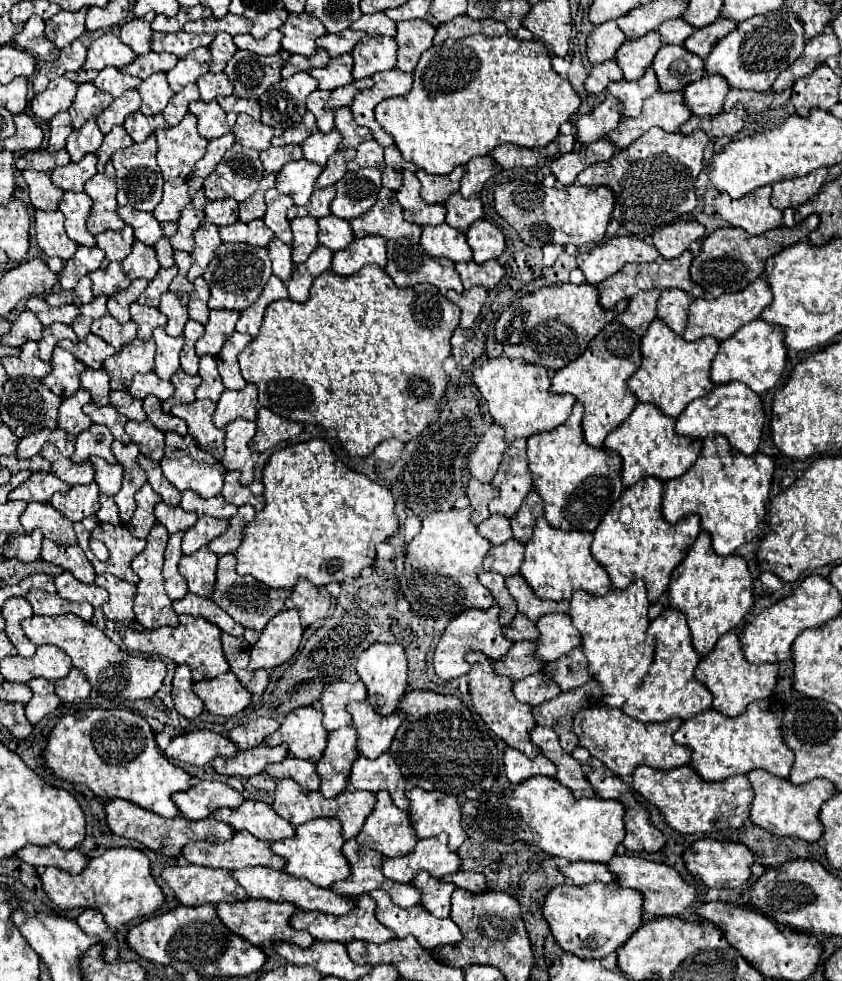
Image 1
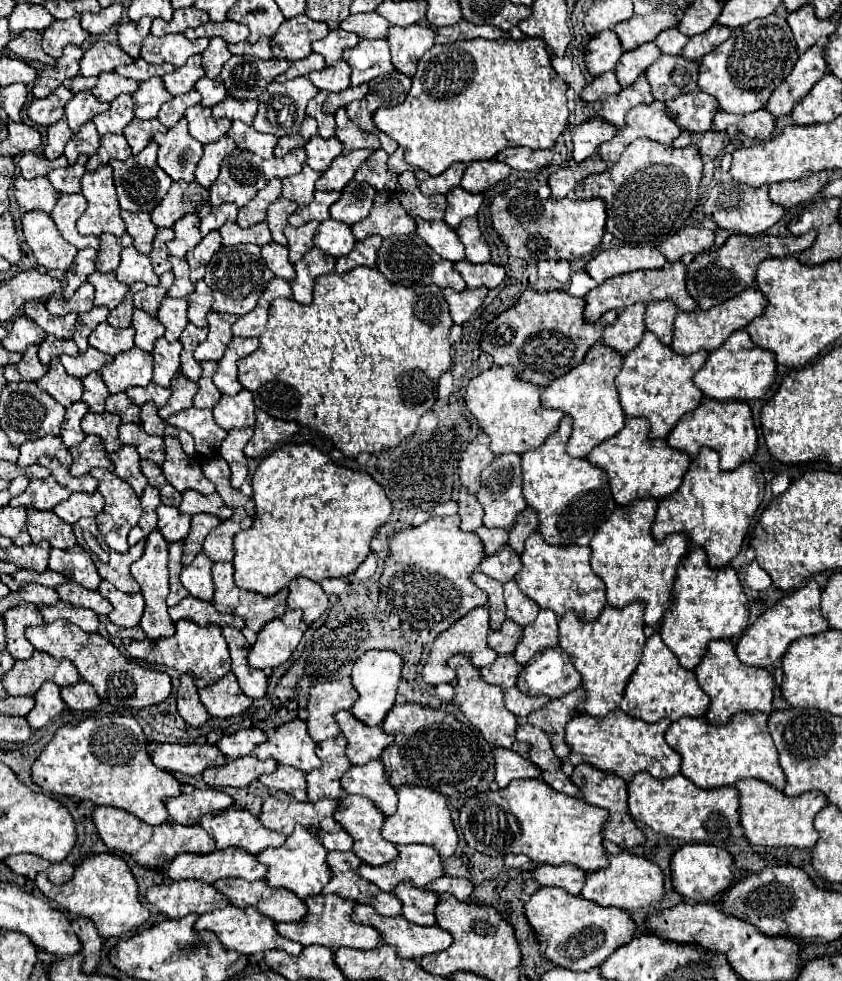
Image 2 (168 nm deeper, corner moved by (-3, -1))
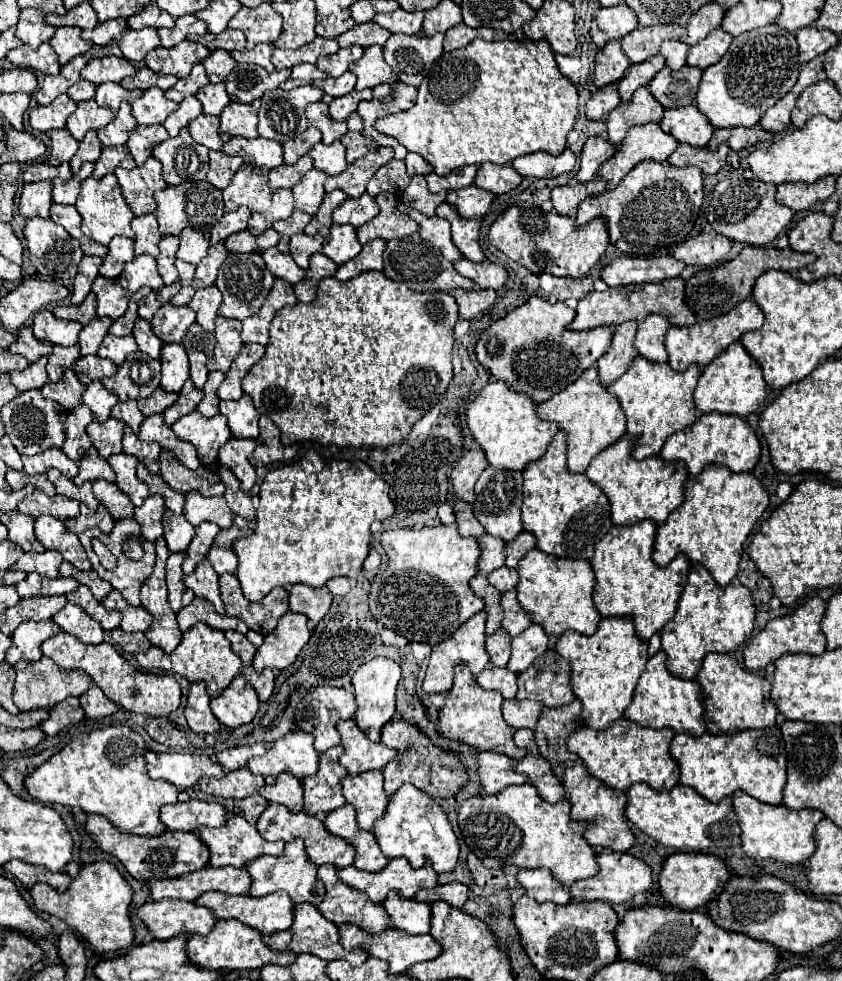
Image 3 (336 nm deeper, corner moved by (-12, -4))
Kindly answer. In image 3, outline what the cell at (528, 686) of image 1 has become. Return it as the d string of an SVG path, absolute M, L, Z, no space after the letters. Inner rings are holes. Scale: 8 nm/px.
M512 698L512 700L504 700L504 704L502 704L504 720L514 730L520 730L520 728L534 730L540 712L542 712L542 704L532 702L532 700Z

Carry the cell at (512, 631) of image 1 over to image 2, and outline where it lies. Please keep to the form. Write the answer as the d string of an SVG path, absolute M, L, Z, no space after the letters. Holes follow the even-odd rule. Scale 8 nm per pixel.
M507 619L499 631L493 631L489 635L489 645L499 653L499 655L507 655L507 653L513 653L517 643L521 641L523 637L523 627L513 623L511 619Z

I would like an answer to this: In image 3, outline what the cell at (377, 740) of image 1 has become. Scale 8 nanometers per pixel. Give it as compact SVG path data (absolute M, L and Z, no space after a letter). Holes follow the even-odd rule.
M342 720L338 722L338 732L342 736L342 748L344 748L344 754L340 756L340 764L348 770L350 776L356 776L356 774L362 774L362 772L368 772L368 770L382 770L386 766L386 762L394 760L394 750L382 746L382 742L370 742L362 730L358 730L358 726L354 726L354 720Z

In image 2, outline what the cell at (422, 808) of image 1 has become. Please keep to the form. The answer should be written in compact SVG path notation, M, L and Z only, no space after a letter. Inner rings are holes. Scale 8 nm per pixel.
M413 785L399 787L397 795L399 795L399 807L395 815L385 819L383 837L395 845L409 845L409 843L433 845L437 847L443 859L451 857L457 847L457 831L451 821L447 799L437 791L431 791L427 787L413 787Z

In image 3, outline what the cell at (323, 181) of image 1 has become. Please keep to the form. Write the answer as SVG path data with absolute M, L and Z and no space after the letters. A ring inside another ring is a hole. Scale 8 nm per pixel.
M378 148L374 154L366 154L366 158L360 158L358 162L348 164L348 168L338 176L328 176L324 188L326 192L332 192L334 188L344 190L350 198L358 198L362 192L366 192L366 184L372 178L372 174L390 162L394 158L392 150Z

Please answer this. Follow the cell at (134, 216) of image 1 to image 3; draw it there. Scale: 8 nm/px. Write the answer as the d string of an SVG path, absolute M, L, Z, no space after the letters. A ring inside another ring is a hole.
M154 214L138 216L132 220L132 230L136 234L134 238L134 254L150 254L158 256L158 242L162 240L162 234L158 230L158 220Z

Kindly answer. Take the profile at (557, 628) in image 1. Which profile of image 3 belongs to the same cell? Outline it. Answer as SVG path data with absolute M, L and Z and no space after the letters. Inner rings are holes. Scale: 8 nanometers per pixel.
M530 624L524 632L520 632L516 638L512 638L512 656L506 664L508 670L514 670L516 674L518 672L524 672L540 654L544 654L548 650L548 634Z

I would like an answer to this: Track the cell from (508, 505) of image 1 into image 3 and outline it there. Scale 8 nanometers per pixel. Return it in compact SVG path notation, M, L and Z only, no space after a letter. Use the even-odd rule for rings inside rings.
M488 466L476 482L476 500L472 504L474 516L486 528L486 532L502 538L504 542L512 542L522 532L520 504L522 504L522 472L494 470L492 466Z

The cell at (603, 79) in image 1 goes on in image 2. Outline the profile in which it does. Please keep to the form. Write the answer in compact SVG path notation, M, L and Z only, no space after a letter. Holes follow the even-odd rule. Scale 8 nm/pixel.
M607 71L607 73L601 73L597 75L589 85L583 87L581 91L581 99L585 101L597 101L597 99L607 99L609 95L615 95L621 91L621 85L615 77L613 71Z

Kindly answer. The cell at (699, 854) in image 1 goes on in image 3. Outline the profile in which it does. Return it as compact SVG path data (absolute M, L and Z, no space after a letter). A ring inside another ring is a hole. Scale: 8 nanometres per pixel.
M678 852L664 860L662 870L658 874L658 884L660 884L658 892L660 892L660 898L670 906L676 906L680 910L698 910L722 892L722 886L728 882L728 878L730 878L730 872L720 858L708 856L708 854Z

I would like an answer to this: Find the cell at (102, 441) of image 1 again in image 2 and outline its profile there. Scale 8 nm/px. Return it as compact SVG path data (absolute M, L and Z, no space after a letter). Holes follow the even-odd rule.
M87 435L81 443L77 443L73 449L73 465L71 473L75 477L81 477L89 473L93 467L103 467L113 471L113 461L109 459L109 453L105 451L105 443L99 435Z

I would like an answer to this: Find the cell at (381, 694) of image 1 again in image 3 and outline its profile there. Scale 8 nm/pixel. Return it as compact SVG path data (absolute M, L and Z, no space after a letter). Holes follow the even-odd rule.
M374 658L374 660L366 662L362 668L356 670L356 674L352 678L356 704L358 704L354 722L372 742L380 740L382 726L386 722L390 722L394 716L394 702L396 702L394 696L396 696L398 680L400 680L400 666L390 658Z

